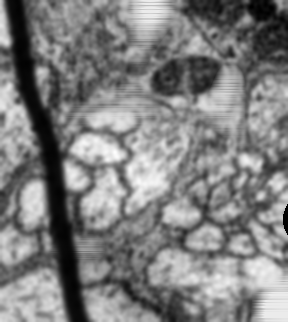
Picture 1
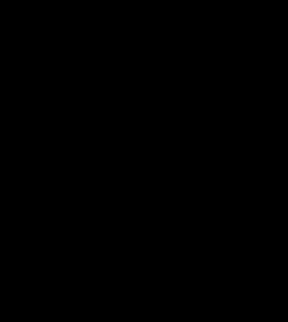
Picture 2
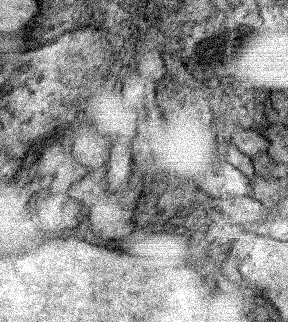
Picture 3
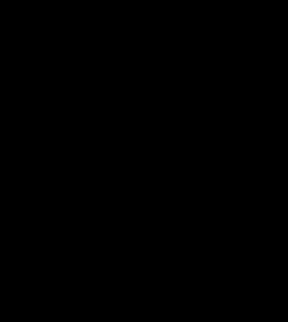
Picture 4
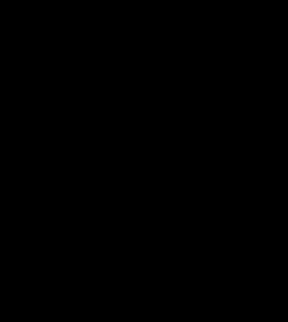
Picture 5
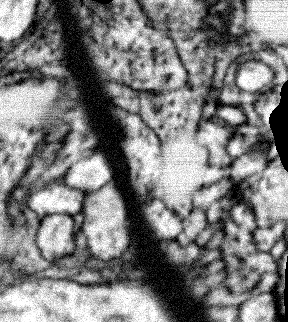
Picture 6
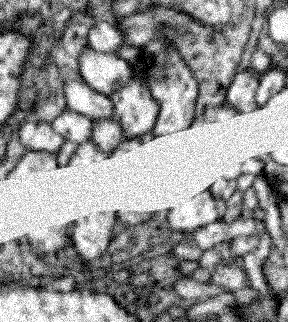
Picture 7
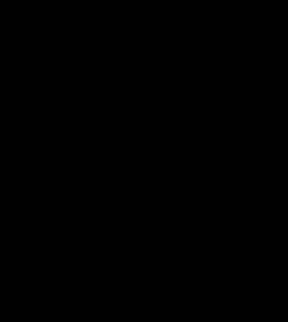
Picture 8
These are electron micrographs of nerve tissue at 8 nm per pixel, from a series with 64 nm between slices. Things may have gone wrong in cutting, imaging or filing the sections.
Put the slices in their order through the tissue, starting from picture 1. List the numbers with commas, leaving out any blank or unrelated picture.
1, 3, 6, 7

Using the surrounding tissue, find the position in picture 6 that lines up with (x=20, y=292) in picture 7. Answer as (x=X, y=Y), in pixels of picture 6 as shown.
(x=36, y=283)

